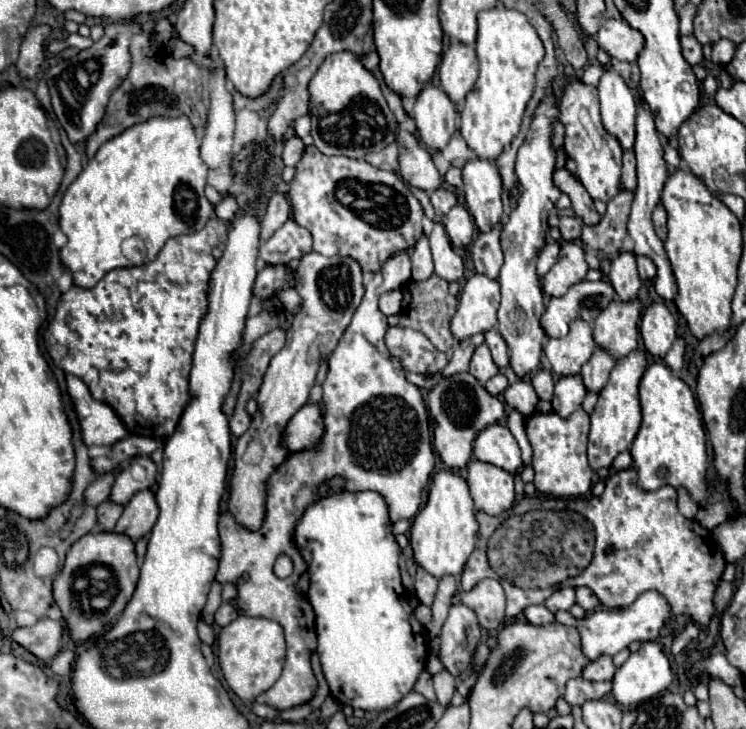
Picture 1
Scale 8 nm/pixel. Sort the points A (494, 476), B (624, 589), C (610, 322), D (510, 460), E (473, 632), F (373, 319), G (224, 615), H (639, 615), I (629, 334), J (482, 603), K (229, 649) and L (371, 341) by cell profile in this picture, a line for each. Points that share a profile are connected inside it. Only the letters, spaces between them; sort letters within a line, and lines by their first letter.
A
B
C I
D
E
F L
G
H
J
K

